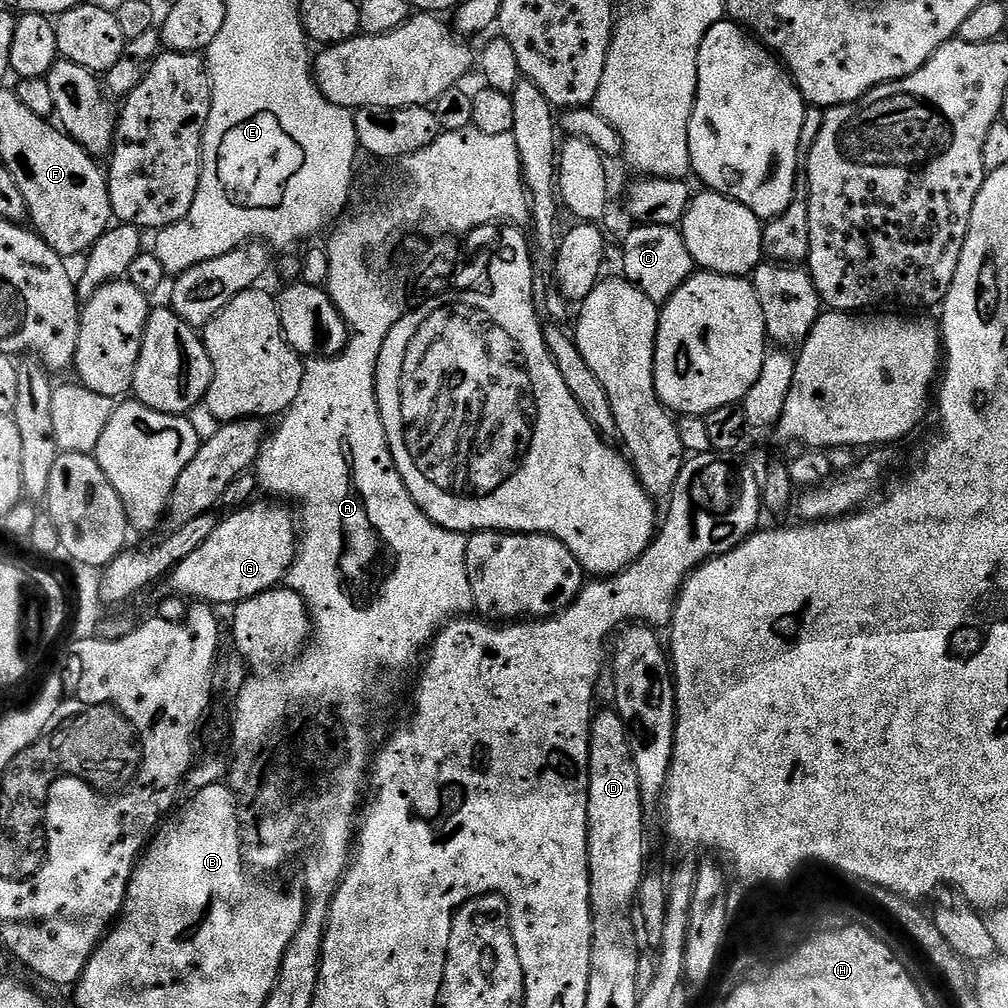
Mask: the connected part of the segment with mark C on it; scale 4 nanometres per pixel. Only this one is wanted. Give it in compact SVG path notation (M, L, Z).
M642 224L632 226L624 236L624 269L622 275L646 298L650 298L657 306L663 306L694 275L694 265L690 250L686 250L684 235L679 227L654 226Z

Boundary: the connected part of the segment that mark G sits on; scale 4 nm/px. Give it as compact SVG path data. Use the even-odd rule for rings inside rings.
M253 502L237 508L216 525L214 534L170 573L171 591L192 602L209 606L235 606L266 590L277 587L287 577L288 568L296 559L298 524L284 507L276 502ZM277 504L277 505L276 505ZM189 596L189 597L188 597Z

